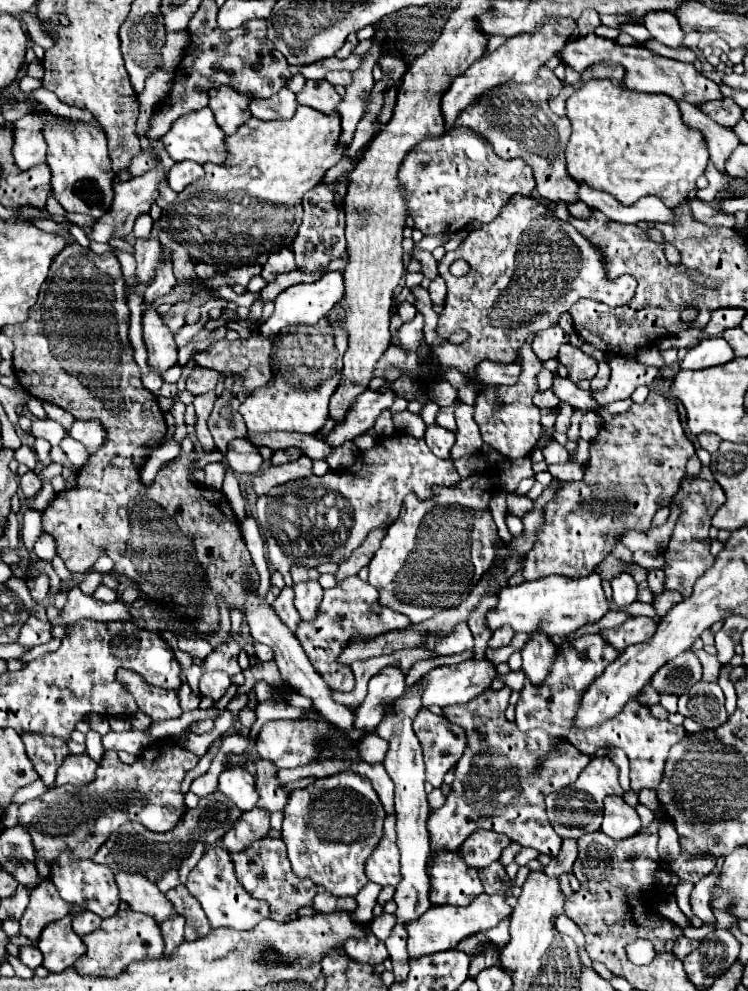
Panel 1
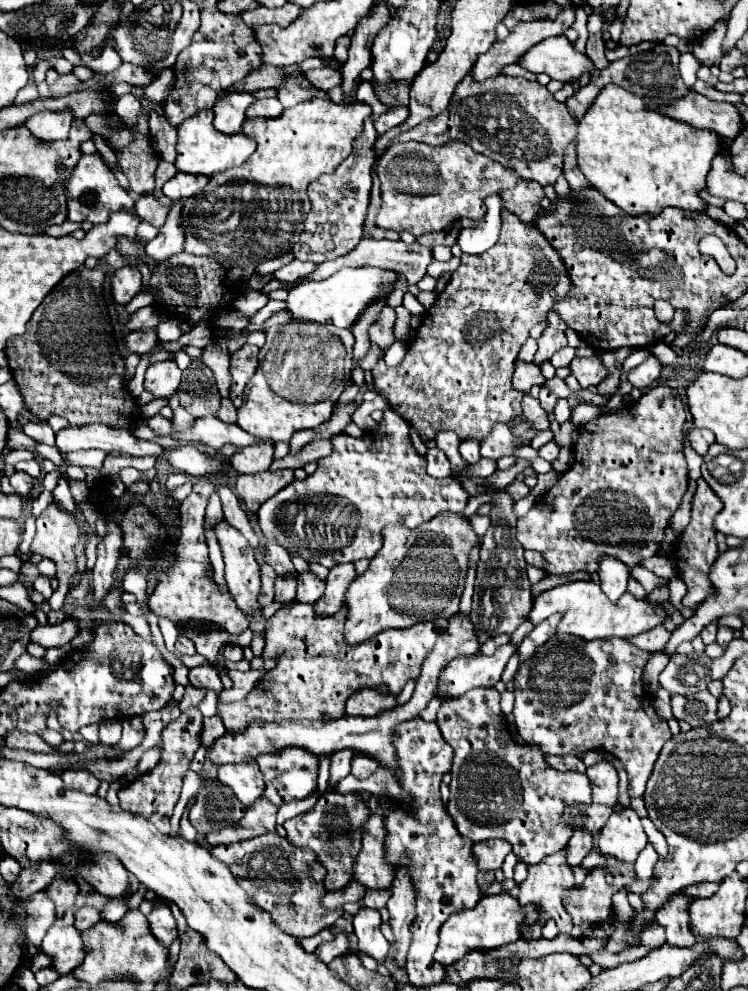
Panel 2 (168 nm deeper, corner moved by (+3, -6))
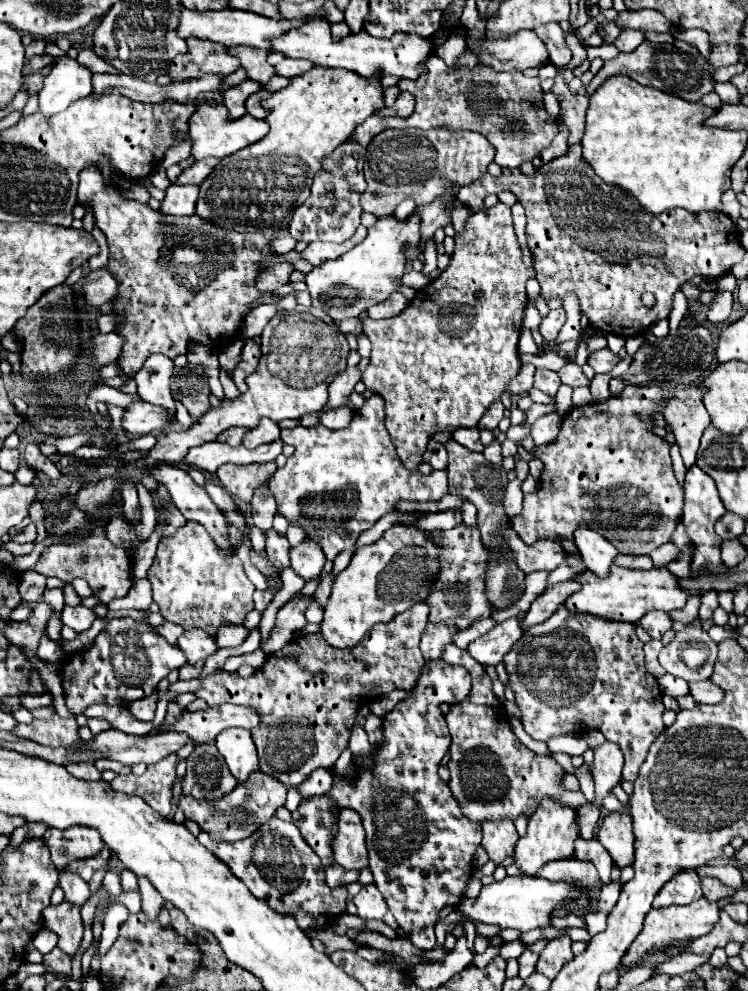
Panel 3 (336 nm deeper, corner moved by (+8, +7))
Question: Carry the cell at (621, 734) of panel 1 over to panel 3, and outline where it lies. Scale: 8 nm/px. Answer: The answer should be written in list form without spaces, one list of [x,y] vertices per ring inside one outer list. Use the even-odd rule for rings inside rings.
[[[558,608],[546,622],[524,632],[514,648],[504,656],[510,686],[522,714],[524,730],[534,738],[548,742],[554,736],[582,734],[598,728],[606,740],[620,746],[624,754],[622,778],[632,782],[646,760],[650,744],[666,728],[662,722],[662,692],[654,676],[644,668],[644,644],[636,636],[634,624],[614,624],[612,620],[598,620],[596,616],[578,616]]]

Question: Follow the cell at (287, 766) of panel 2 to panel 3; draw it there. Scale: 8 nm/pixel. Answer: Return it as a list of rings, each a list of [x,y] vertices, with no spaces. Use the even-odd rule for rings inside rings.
[[[420,602],[420,604],[412,606],[410,610],[394,616],[390,622],[376,624],[358,646],[344,648],[344,650],[332,648],[322,638],[320,632],[306,634],[304,638],[288,642],[280,652],[270,654],[266,658],[264,666],[258,668],[250,678],[238,678],[236,674],[218,670],[216,674],[202,680],[196,696],[206,700],[208,706],[220,706],[224,702],[234,702],[234,704],[258,708],[258,712],[262,712],[262,724],[260,724],[260,728],[256,728],[252,732],[252,738],[258,748],[260,770],[268,776],[274,776],[288,788],[298,786],[316,768],[334,766],[340,752],[348,746],[356,708],[366,704],[370,698],[374,700],[376,696],[384,696],[396,688],[402,688],[408,692],[414,688],[414,684],[422,672],[422,666],[424,666],[418,644],[420,644],[422,632],[426,630],[428,614],[430,614],[428,604]]]

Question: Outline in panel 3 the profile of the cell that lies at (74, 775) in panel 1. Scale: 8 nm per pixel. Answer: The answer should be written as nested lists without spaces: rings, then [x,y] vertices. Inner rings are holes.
[[[78,762],[78,764],[66,764],[66,770],[80,780],[98,780],[102,774],[96,770],[94,762]]]

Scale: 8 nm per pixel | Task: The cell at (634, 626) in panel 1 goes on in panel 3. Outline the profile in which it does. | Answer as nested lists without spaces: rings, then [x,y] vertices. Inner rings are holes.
[[[648,612],[646,616],[642,616],[640,626],[642,626],[652,638],[660,640],[662,634],[672,628],[672,618],[670,618],[666,612]]]

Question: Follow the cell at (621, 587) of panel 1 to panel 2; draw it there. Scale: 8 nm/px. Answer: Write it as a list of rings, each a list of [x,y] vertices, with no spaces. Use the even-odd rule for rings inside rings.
[[[603,557],[603,559],[599,561],[597,575],[599,575],[599,579],[601,579],[601,589],[603,589],[603,593],[605,593],[611,601],[617,601],[617,599],[627,591],[629,567],[623,565],[619,559]]]

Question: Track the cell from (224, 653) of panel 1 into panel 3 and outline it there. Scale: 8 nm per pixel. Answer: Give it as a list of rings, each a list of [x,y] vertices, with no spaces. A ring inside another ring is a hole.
[[[224,624],[224,626],[220,628],[220,632],[216,634],[216,644],[218,644],[220,648],[226,648],[226,646],[240,646],[246,636],[248,636],[248,632],[244,630],[244,626]]]

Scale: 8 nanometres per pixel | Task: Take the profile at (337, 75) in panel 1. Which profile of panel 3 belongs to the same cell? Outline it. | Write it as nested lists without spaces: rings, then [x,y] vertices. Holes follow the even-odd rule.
[[[286,58],[280,64],[276,64],[276,72],[280,76],[300,76],[308,70],[312,70],[316,64],[310,60],[294,60],[294,58]]]

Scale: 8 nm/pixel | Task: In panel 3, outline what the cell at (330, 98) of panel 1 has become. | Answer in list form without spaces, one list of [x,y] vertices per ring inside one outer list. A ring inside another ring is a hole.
[[[238,46],[230,48],[230,52],[234,52],[234,56],[240,58],[240,64],[248,72],[248,76],[252,80],[258,80],[262,86],[266,86],[276,76],[274,66],[268,64],[268,50]]]

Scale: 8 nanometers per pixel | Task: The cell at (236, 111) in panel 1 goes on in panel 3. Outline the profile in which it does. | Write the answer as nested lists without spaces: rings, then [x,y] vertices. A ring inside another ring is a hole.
[[[246,80],[246,82],[238,84],[238,86],[228,88],[228,90],[222,94],[224,106],[228,108],[228,116],[234,118],[234,120],[236,120],[236,118],[242,118],[242,116],[246,114],[246,108],[244,108],[246,98],[248,98],[250,94],[258,92],[260,88],[262,88],[262,86],[260,86],[258,82],[254,82],[254,80]]]

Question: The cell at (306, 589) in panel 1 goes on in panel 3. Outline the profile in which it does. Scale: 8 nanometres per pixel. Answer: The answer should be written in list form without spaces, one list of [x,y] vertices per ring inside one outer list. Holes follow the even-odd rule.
[[[306,540],[304,544],[290,550],[290,562],[292,562],[292,570],[298,576],[302,576],[304,582],[310,582],[322,572],[326,558],[318,544],[314,544],[312,540]]]

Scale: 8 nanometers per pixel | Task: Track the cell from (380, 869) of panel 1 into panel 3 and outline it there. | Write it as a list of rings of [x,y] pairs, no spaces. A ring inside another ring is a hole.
[[[342,808],[338,814],[338,834],[334,838],[336,862],[348,870],[368,868],[366,834],[362,818],[352,808]]]

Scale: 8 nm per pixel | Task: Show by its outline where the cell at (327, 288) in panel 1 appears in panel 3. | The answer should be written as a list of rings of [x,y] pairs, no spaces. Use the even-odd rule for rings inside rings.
[[[394,216],[380,218],[374,228],[368,228],[368,236],[350,252],[342,254],[336,260],[326,260],[322,266],[312,268],[304,278],[308,292],[312,296],[312,306],[322,308],[332,320],[344,320],[354,318],[362,310],[368,310],[370,306],[386,300],[394,290],[404,292],[404,296],[412,300],[416,290],[400,284],[400,278],[408,262],[402,248],[418,244],[418,224],[418,216],[410,216],[406,220],[396,220]]]

